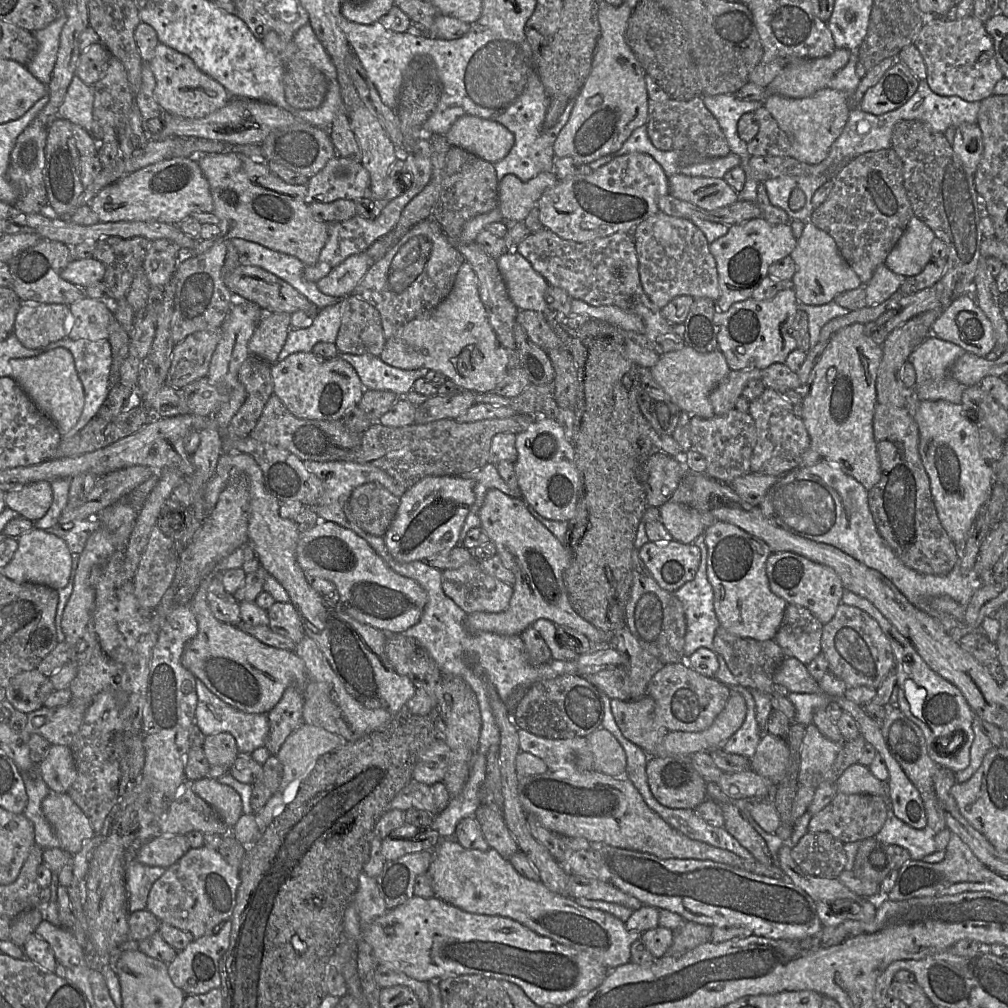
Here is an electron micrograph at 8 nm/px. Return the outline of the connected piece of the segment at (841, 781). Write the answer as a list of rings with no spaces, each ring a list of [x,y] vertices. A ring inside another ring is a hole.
[[[858,763],[849,766],[836,782],[837,791],[844,794],[887,796],[887,784],[876,778],[868,767]]]

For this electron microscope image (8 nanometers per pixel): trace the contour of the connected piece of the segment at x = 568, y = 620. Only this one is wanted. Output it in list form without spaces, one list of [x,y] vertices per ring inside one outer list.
[[[491,488],[479,510],[481,527],[496,547],[503,564],[515,575],[509,607],[502,612],[467,614],[465,627],[470,634],[492,632],[520,635],[540,619],[575,629],[593,645],[611,645],[614,635],[607,635],[580,616],[571,606],[564,585],[564,572],[570,564],[570,552],[540,521],[533,517],[521,497],[513,497]]]

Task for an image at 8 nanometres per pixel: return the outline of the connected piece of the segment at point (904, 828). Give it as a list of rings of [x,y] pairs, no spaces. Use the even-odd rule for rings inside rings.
[[[889,808],[886,821],[875,838],[886,844],[894,844],[908,850],[912,860],[922,860],[937,851],[934,832],[930,827],[915,829],[897,818]]]

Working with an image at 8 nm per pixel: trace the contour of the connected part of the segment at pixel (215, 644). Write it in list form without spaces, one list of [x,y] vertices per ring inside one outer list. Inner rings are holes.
[[[243,548],[236,550],[201,581],[190,602],[198,632],[186,643],[181,664],[228,705],[246,713],[268,713],[279,703],[289,686],[295,685],[304,693],[309,678],[304,661],[295,651],[268,646],[237,627],[219,622],[211,613],[207,591],[212,579],[227,570],[242,569],[243,557]]]

